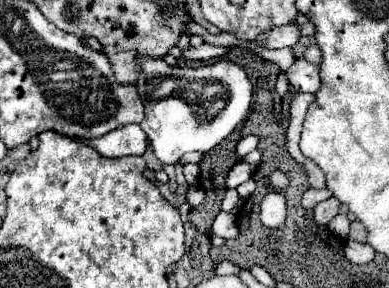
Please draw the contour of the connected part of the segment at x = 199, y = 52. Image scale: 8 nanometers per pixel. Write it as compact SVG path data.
M204 43L199 47L190 48L182 52L183 58L188 60L209 60L215 57L221 57L226 55L230 51L231 47L221 47Z

